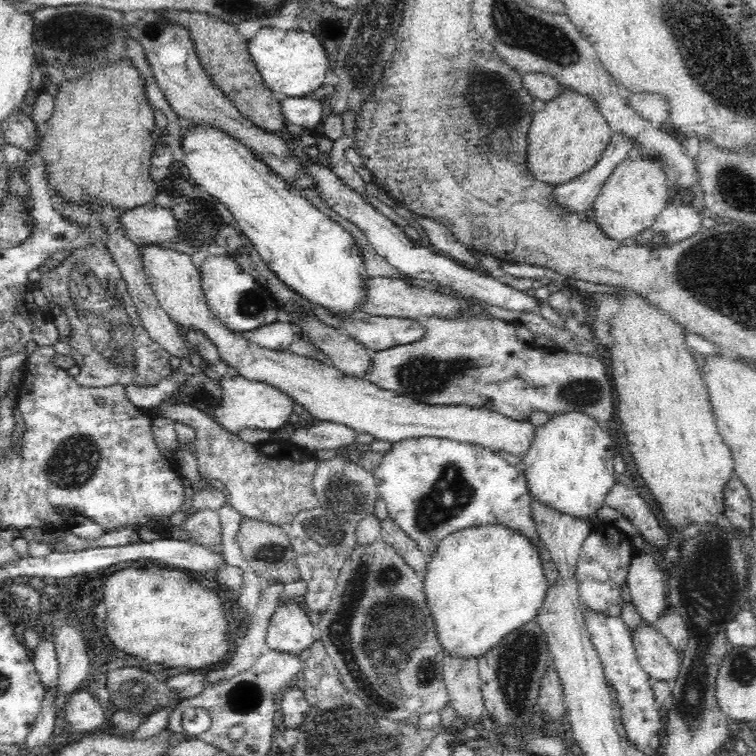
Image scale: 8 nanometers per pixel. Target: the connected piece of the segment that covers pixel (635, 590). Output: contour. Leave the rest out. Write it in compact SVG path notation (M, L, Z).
M638 551L627 570L626 584L630 590L632 606L648 626L661 618L665 608L664 573L656 564L654 556Z

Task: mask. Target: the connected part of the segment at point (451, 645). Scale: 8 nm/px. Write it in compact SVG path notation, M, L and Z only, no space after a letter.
M482 521L482 522L481 522L481 523L478 523L478 524L473 524L473 525L466 525L466 526L465 526L465 527L464 527L464 528L461 528L461 529L458 529L458 530L456 530L456 532L451 532L451 533L450 533L450 534L447 534L447 535L446 535L446 536L445 536L445 537L444 537L444 538L443 538L443 539L442 539L442 540L441 540L441 541L440 541L440 542L439 542L439 543L438 543L438 546L437 546L437 547L436 547L436 548L435 548L435 551L434 551L434 552L433 552L433 554L432 554L432 556L431 556L431 557L430 557L430 558L429 558L429 559L428 559L428 564L427 564L427 568L426 568L426 571L425 571L425 572L424 572L424 573L423 573L423 577L424 577L424 578L425 578L425 582L424 582L424 587L426 587L426 595L428 595L428 602L429 602L429 604L430 604L430 606L432 606L432 609L433 609L433 612L434 612L434 615L435 615L435 616L436 616L436 617L437 617L437 622L438 622L438 627L439 627L439 630L441 630L441 644L442 644L442 645L443 645L443 647L444 647L444 648L449 648L449 650L453 650L453 652L455 652L455 654L456 654L456 655L465 655L465 654L472 654L472 655L474 655L474 656L476 656L476 658L477 658L477 656L478 656L478 655L479 655L479 654L482 654L482 652L486 652L486 650L488 650L488 648L490 648L490 646L494 646L494 644L496 644L496 642L498 642L498 640L502 640L502 636L504 636L504 634L508 634L508 632L512 632L512 630L516 630L516 627L518 627L518 626L522 626L522 624L526 624L526 622L530 622L530 620L534 620L534 619L537 619L537 615L538 615L538 614L539 614L539 613L540 613L540 609L541 609L541 607L542 607L542 606L543 606L543 605L544 605L544 600L545 600L545 598L546 598L546 594L548 594L548 591L547 591L547 590L548 590L548 589L549 589L549 587L550 587L550 586L549 586L549 584L548 584L548 581L547 581L547 580L546 580L546 575L545 575L545 574L544 574L544 559L542 559L542 549L540 549L540 546L541 546L541 545L542 545L542 544L541 544L541 541L540 541L540 540L539 540L539 536L538 536L538 541L534 541L534 539L532 539L532 535L528 535L528 533L526 533L526 531L522 531L522 529L518 529L518 527L512 527L512 525L510 525L510 523L498 523L498 521L492 521L492 522L488 522L488 521L486 521L486 522L484 522L484 521Z

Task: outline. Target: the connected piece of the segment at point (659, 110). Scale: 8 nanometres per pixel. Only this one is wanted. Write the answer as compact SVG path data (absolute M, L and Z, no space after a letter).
M638 91L625 95L630 108L638 111L650 123L662 125L672 118L670 97L652 91Z

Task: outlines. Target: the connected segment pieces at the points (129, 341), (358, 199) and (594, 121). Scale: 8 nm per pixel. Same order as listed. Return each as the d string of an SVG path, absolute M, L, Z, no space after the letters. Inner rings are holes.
M90 237L85 245L66 247L64 252L66 258L58 266L42 272L39 286L47 300L59 304L69 318L69 345L82 354L84 364L82 374L76 375L78 384L153 387L172 375L172 355L162 350L143 327L128 281L122 277L106 241Z
M317 162L308 165L308 172L316 179L318 195L322 205L332 207L338 214L354 223L367 236L368 242L374 247L377 254L386 258L388 263L414 278L430 280L448 286L458 291L462 296L478 299L488 305L496 305L518 312L533 312L539 314L544 308L544 299L534 295L533 290L523 291L516 287L504 284L491 275L483 275L474 269L458 264L450 256L445 257L435 252L430 243L416 242L408 236L405 227L400 227L392 218L384 216L374 204L366 202L358 192L351 190L330 169L320 166Z
M574 87L559 88L559 91L548 100L544 101L544 108L534 114L533 124L529 130L529 162L533 166L533 172L538 179L550 181L559 185L561 182L570 180L570 177L578 176L578 173L586 172L590 166L594 166L602 152L608 146L613 129L610 127L608 118L600 110L598 98L594 93L582 93Z

